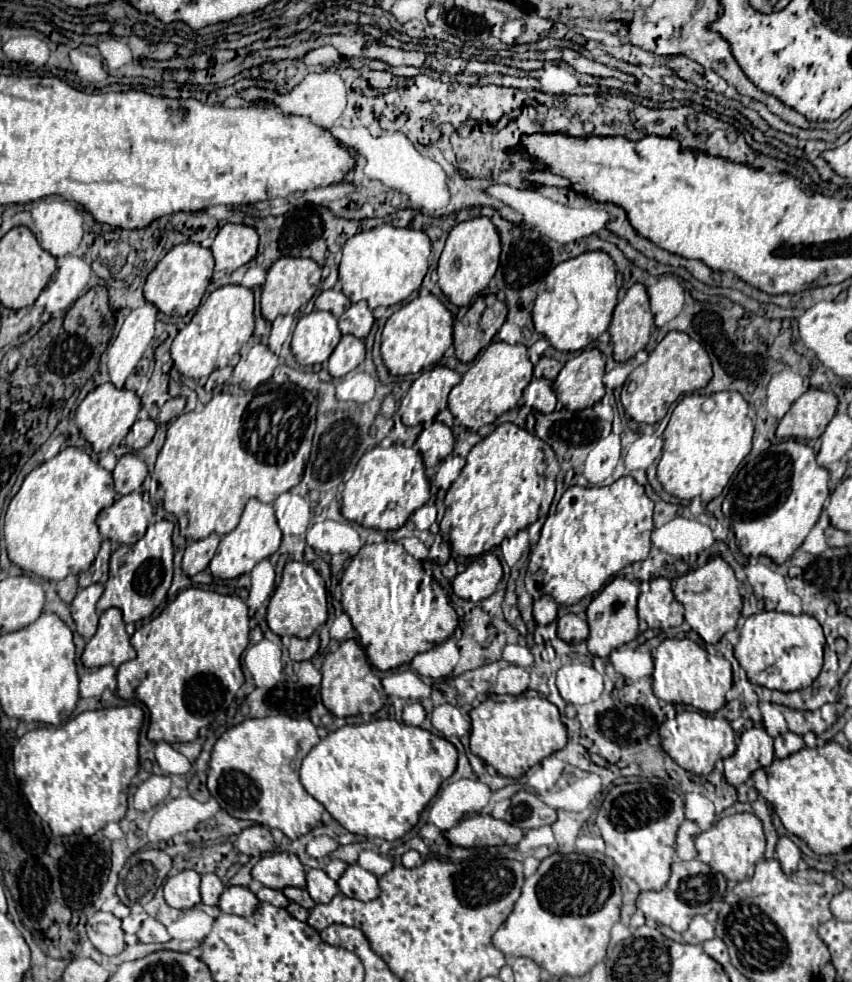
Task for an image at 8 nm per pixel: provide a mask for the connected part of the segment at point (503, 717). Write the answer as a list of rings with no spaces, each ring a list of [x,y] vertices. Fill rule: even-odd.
[[[526,690],[508,702],[484,700],[470,710],[470,750],[486,764],[494,766],[500,776],[520,778],[528,768],[542,758],[558,752],[566,746],[566,726],[560,720],[558,708],[540,696],[536,690]]]

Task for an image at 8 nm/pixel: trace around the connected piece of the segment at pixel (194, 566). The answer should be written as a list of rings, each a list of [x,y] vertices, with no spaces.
[[[210,534],[208,538],[202,538],[202,540],[196,540],[192,542],[186,552],[184,552],[184,560],[182,560],[182,570],[188,574],[188,576],[194,576],[198,572],[202,572],[208,562],[212,560],[216,548],[218,548],[218,542],[220,542],[220,536],[218,534]]]

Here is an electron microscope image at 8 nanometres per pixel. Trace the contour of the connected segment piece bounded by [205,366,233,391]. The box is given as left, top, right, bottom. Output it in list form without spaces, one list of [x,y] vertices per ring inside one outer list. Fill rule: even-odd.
[[[226,366],[222,369],[215,370],[208,378],[205,384],[205,389],[211,391],[213,388],[219,385],[224,385],[228,383],[230,377],[232,376],[233,368]]]

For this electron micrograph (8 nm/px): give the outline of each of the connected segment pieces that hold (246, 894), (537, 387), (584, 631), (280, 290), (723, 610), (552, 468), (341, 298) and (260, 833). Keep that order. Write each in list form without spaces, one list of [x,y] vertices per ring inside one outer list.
[[[228,886],[220,896],[220,910],[224,914],[238,914],[238,916],[252,916],[260,906],[256,894],[246,886]]]
[[[534,378],[526,388],[524,388],[524,402],[532,406],[538,412],[550,414],[556,408],[556,392],[554,392],[554,382],[544,380],[544,378]]]
[[[564,614],[558,618],[558,638],[564,642],[582,642],[588,638],[588,622],[576,614]]]
[[[282,256],[270,266],[268,278],[262,286],[262,300],[260,300],[262,316],[266,320],[274,320],[276,316],[282,316],[282,314],[294,314],[302,304],[308,304],[312,300],[320,280],[322,280],[322,268],[312,258]]]
[[[720,556],[710,558],[702,568],[682,574],[674,584],[674,596],[684,606],[686,622],[700,634],[706,644],[716,644],[728,630],[736,628],[742,610],[742,596],[738,592],[734,570]]]
[[[510,422],[478,442],[444,499],[446,510],[440,530],[448,534],[452,552],[480,556],[546,514],[554,498],[558,465],[554,450],[546,442]]]
[[[330,288],[324,290],[318,298],[316,298],[316,310],[328,310],[332,312],[336,318],[350,306],[348,296],[344,296],[344,292],[340,288]]]
[[[254,824],[238,834],[238,838],[234,842],[234,850],[238,854],[246,854],[246,856],[262,856],[262,854],[268,854],[274,850],[274,840],[266,826]]]

